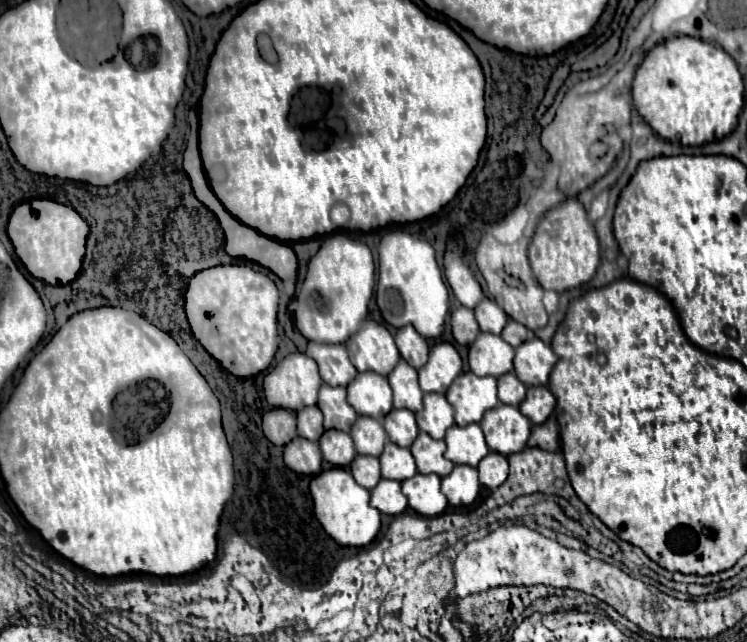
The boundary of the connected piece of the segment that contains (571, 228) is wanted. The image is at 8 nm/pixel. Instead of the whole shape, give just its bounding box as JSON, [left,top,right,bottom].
[528,197,600,293]

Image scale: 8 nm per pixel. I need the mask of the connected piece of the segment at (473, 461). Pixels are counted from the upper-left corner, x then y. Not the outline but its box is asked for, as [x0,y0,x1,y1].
[444,423,490,467]

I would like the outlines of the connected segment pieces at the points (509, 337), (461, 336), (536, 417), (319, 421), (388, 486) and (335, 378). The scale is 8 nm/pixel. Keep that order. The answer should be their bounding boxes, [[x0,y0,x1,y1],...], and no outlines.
[[500,321,530,347],[452,307,480,345],[520,387,556,425],[296,407,324,443],[370,479,408,515],[306,341,358,387]]

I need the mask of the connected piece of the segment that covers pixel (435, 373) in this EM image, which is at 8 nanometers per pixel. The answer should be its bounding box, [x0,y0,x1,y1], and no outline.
[418,343,462,393]

